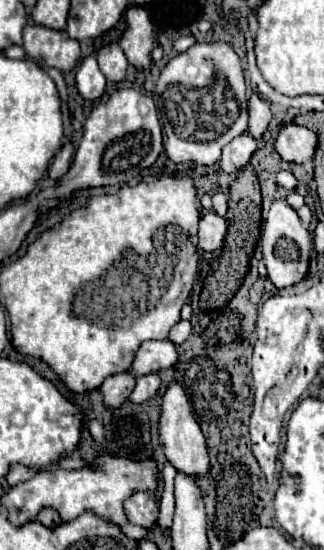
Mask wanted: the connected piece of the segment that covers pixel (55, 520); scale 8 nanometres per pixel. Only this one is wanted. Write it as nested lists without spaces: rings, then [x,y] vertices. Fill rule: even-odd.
[[[40,509],[38,521],[44,523],[46,527],[54,527],[54,525],[60,525],[62,519],[58,517],[58,513],[54,513],[54,509]]]

